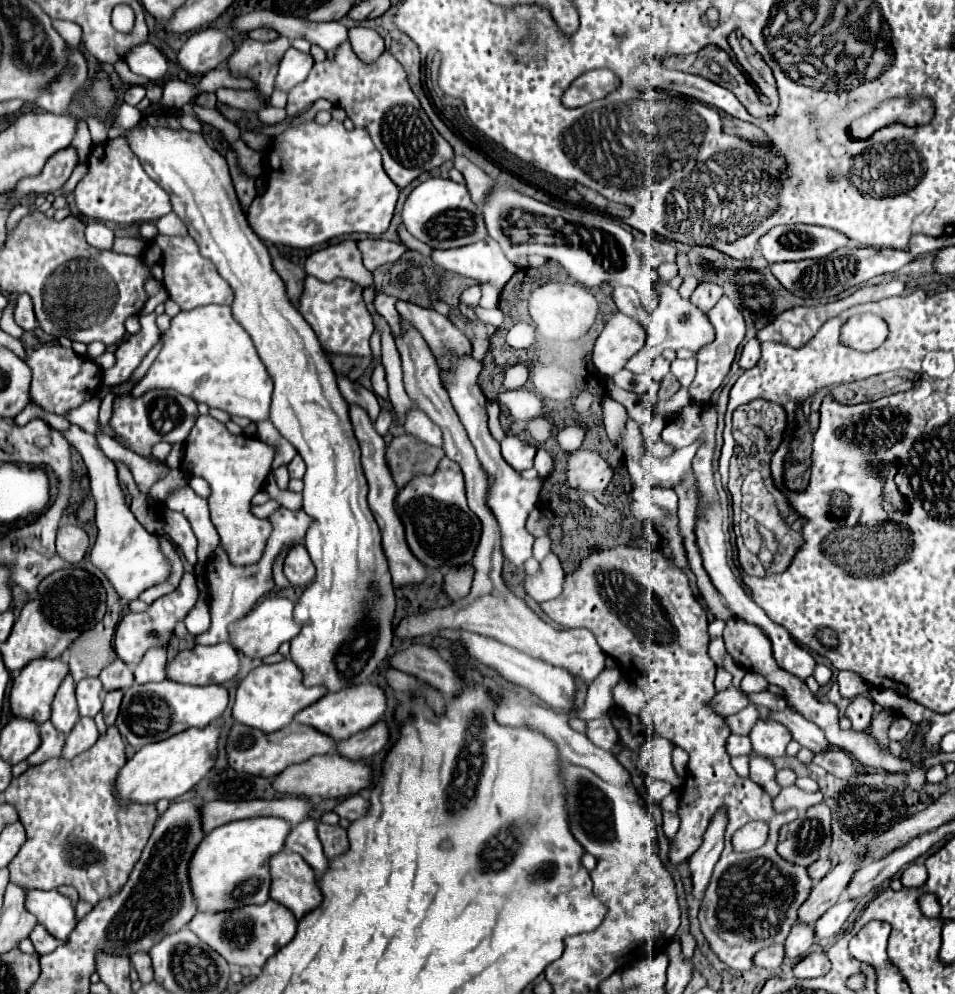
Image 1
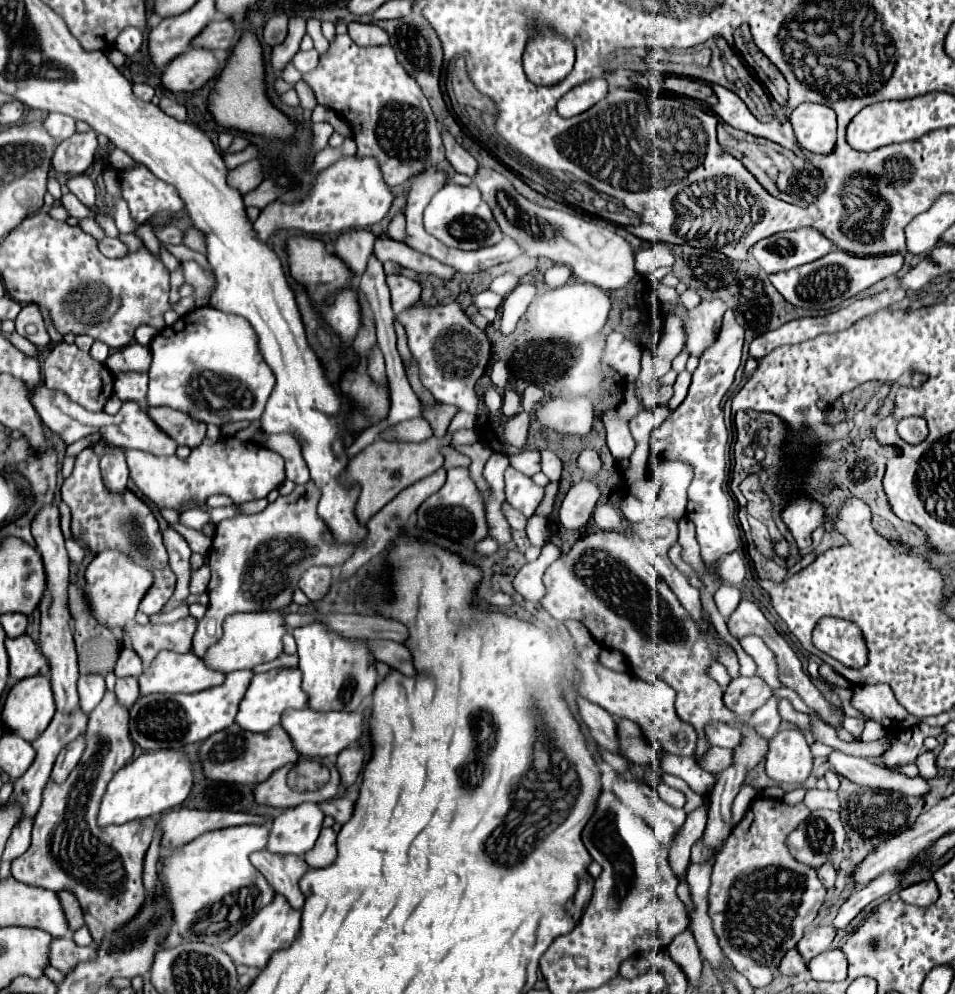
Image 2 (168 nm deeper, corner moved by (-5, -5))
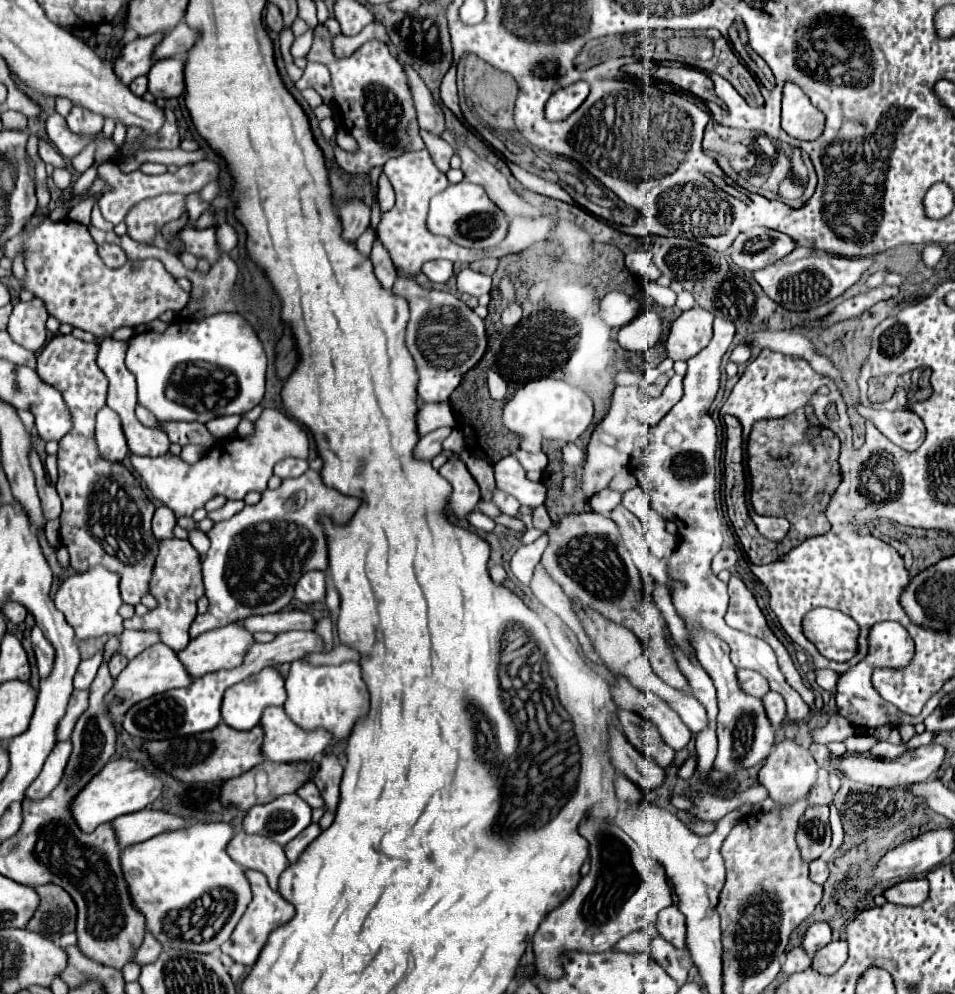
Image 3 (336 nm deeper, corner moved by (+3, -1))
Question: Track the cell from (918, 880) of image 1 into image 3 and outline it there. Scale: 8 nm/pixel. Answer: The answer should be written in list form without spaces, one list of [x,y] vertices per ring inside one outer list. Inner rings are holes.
[[[909,879],[901,881],[893,887],[889,887],[885,893],[885,899],[889,903],[897,905],[921,905],[929,895],[929,883],[927,879]]]

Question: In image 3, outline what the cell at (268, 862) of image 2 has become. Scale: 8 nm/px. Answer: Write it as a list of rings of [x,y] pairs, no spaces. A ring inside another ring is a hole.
[[[243,829],[235,831],[235,837],[227,843],[227,855],[245,869],[261,871],[267,877],[271,889],[277,889],[279,875],[289,865],[279,843],[263,835],[249,835]]]

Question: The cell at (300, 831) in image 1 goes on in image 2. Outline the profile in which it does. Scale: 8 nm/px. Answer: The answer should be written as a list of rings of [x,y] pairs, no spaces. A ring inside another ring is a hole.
[[[315,803],[285,809],[273,821],[267,849],[271,853],[281,855],[291,853],[303,857],[307,851],[315,847],[315,841],[321,833],[321,823],[323,823],[323,811]]]

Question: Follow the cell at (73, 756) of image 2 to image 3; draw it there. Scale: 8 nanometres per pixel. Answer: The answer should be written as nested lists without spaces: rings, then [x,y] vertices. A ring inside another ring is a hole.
[[[69,739],[59,741],[55,745],[55,749],[51,751],[51,755],[47,757],[39,777],[25,791],[25,799],[39,801],[43,797],[47,797],[59,785],[59,781],[63,777],[63,771],[65,771],[65,765],[69,761],[69,755],[71,755],[71,741]]]

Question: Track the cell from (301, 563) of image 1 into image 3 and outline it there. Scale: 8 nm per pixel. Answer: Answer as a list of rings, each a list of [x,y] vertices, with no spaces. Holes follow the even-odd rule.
[[[309,571],[295,585],[295,599],[303,605],[313,605],[325,599],[325,573]]]

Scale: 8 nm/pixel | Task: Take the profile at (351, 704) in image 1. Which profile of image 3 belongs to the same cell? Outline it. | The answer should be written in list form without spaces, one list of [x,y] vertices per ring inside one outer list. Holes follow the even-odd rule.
[[[267,707],[259,725],[263,727],[261,753],[273,763],[311,761],[331,745],[331,735],[327,731],[317,729],[303,733],[303,729],[291,723],[283,707]]]

